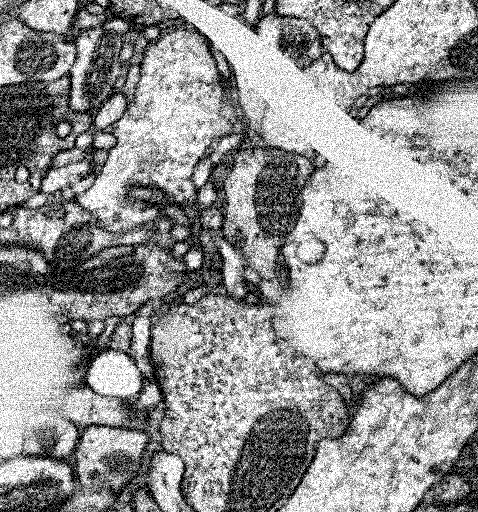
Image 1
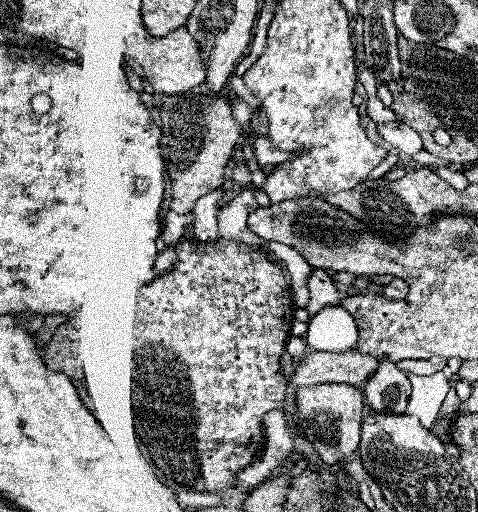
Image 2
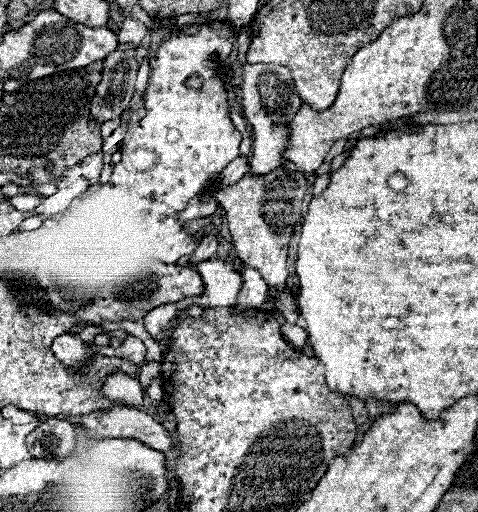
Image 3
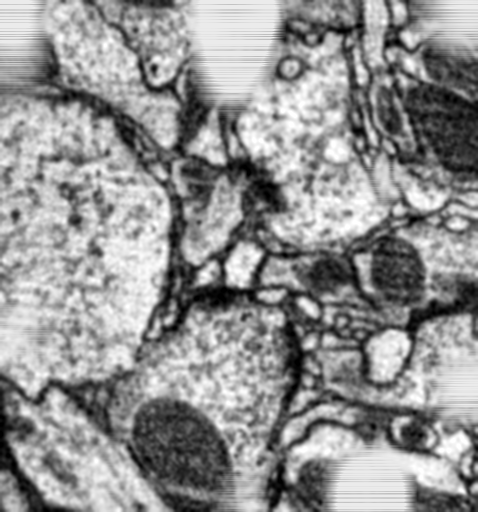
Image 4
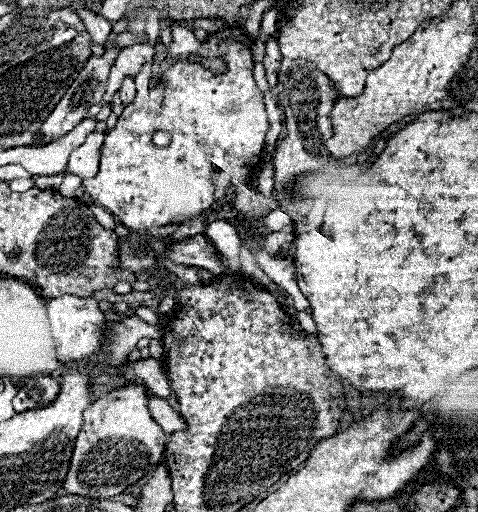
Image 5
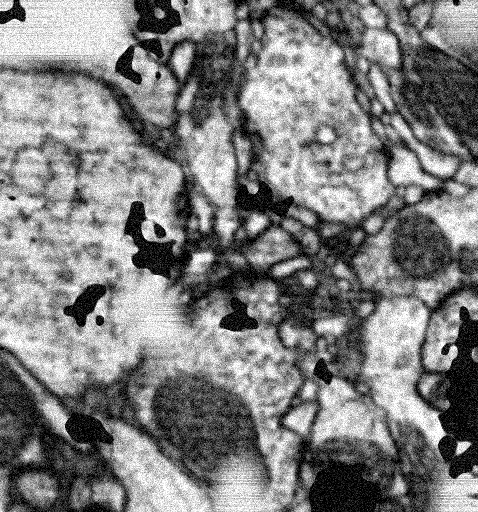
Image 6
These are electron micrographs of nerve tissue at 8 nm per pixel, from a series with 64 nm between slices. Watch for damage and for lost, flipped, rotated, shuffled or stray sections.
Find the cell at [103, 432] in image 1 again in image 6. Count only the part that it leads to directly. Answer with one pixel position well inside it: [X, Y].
[350, 440]

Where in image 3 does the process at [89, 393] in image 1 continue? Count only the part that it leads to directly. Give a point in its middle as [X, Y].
[129, 423]

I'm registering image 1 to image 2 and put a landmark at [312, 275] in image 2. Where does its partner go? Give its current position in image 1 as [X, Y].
[130, 325]

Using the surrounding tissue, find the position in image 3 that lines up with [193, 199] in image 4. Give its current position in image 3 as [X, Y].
[280, 217]

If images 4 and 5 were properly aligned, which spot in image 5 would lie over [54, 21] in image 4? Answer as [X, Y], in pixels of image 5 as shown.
[457, 42]

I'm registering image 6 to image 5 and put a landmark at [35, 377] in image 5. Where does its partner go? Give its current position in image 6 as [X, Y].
[439, 380]

